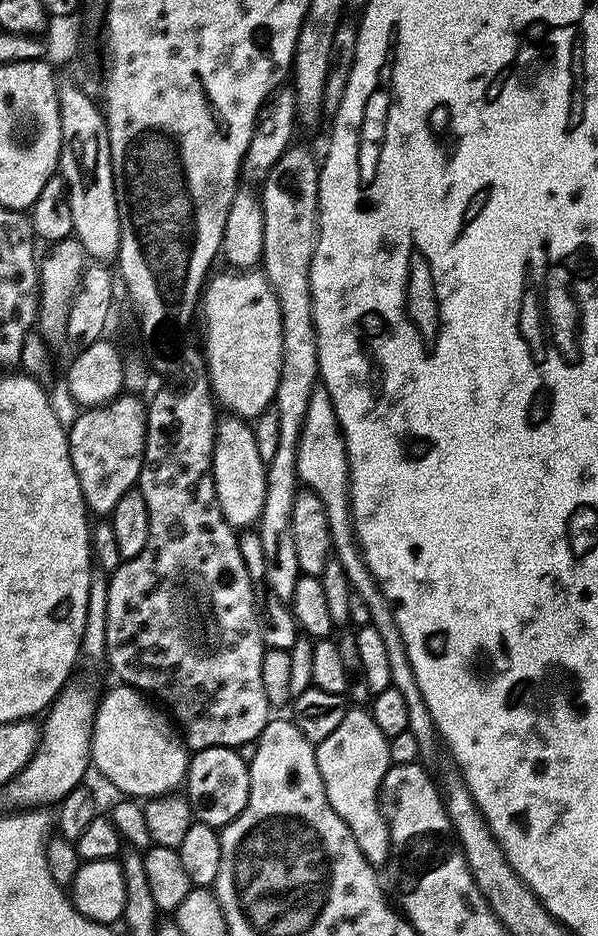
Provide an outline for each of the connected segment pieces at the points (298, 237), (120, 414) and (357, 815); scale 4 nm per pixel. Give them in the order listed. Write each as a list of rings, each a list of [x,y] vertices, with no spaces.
[[[293,146],[286,150],[286,154],[282,154],[282,158],[278,158],[278,162],[274,162],[262,181],[264,189],[258,192],[264,211],[262,271],[282,310],[282,370],[274,401],[278,410],[278,450],[274,458],[266,461],[266,502],[262,502],[258,531],[265,562],[263,587],[285,602],[294,598],[294,589],[302,574],[292,529],[294,498],[302,488],[298,474],[298,442],[306,422],[306,406],[310,406],[310,394],[317,388],[320,374],[310,294],[310,262],[316,249],[316,230],[320,218],[319,185],[320,164],[317,157],[315,160],[308,148]]]
[[[121,394],[108,404],[84,408],[67,429],[70,462],[78,474],[84,504],[96,518],[111,517],[126,490],[137,487],[144,461],[146,404],[139,395]]]
[[[352,706],[346,718],[342,718],[342,723],[316,745],[318,774],[322,774],[326,798],[334,814],[338,814],[338,818],[346,822],[350,834],[354,834],[358,850],[362,850],[362,854],[373,866],[387,865],[392,853],[391,830],[381,808],[383,780],[393,765],[389,739],[386,734],[382,734],[382,730],[378,730],[367,707]]]

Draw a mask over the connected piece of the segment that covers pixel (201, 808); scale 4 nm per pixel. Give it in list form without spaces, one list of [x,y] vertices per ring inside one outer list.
[[[207,748],[192,752],[187,777],[182,785],[186,799],[197,821],[217,830],[225,828],[248,805],[250,794],[249,764],[242,762],[235,748]]]

